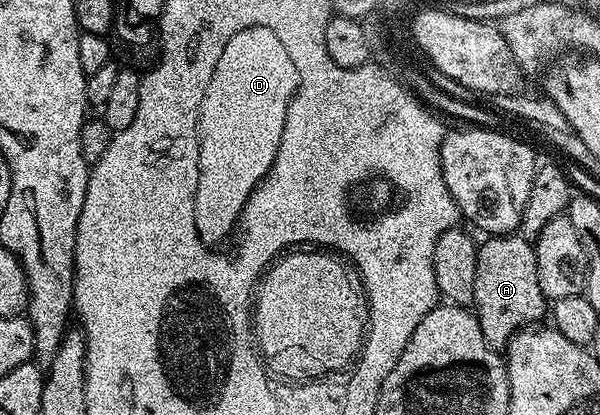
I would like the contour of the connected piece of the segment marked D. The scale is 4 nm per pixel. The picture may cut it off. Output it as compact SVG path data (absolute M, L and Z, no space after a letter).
M247 28L234 34L234 38L226 42L226 50L222 50L222 58L218 58L218 66L210 78L210 86L206 86L200 117L196 123L200 137L196 183L196 233L200 235L203 244L220 246L227 236L229 239L233 235L240 212L246 206L250 194L272 168L286 122L288 103L296 93L299 81L294 62L290 62L290 54L286 54L286 46L278 42L278 34L274 34L274 30Z

